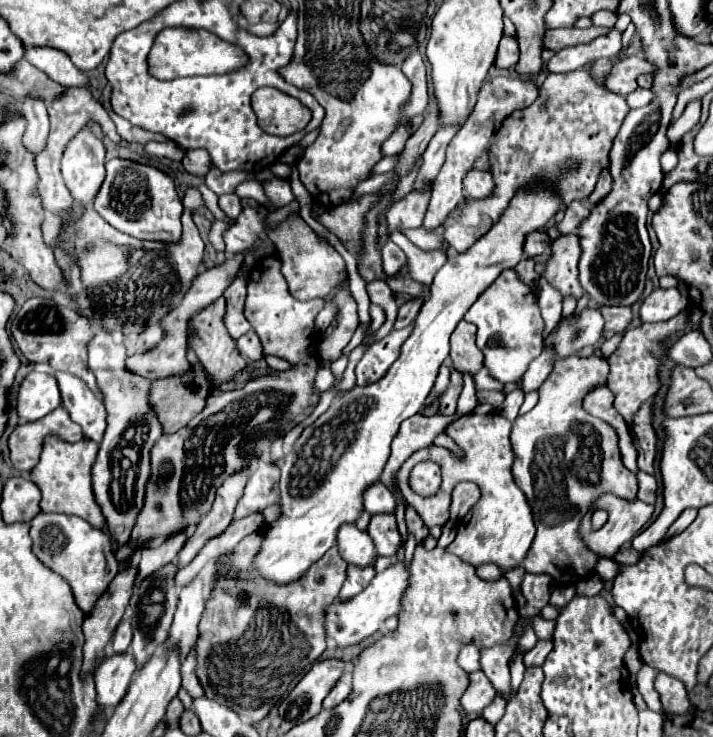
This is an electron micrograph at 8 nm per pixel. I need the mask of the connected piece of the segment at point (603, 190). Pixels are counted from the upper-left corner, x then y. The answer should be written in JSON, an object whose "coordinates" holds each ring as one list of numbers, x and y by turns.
{"coordinates":[[604,169,602,175,600,175,600,179,598,179,598,183,596,183,596,189,594,189,592,195,588,197,590,203,592,203,592,205,598,205,598,203,610,193,610,189,612,189,612,177,610,177,608,169]]}

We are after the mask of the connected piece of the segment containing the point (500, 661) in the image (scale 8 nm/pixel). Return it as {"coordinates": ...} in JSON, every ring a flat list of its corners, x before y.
{"coordinates":[[516,635,512,637,512,643,506,643,506,647,490,647,482,651,482,671,484,675,492,681,494,689,506,699,510,701,516,693,510,687,510,671,508,671,508,661,514,653,514,643,516,643]]}

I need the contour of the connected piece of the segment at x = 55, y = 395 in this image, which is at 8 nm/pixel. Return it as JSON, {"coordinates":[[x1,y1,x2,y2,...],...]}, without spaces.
{"coordinates":[[28,373,18,391,16,411,24,421,36,421,60,405,60,389,50,373]]}

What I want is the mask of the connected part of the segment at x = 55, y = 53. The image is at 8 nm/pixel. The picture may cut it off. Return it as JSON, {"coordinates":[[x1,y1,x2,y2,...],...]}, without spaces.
{"coordinates":[[24,45,24,59,30,61,34,67,44,71,52,81,60,83,62,87,86,87,88,75,80,71,70,57,54,47,26,47]]}

